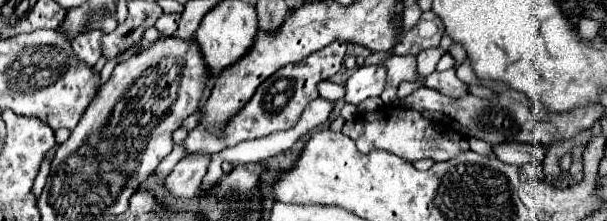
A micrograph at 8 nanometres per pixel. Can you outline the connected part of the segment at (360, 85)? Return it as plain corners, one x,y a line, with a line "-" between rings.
369,65
369,67
359,67
353,71
353,75
347,81
347,103
359,105
367,97
381,95
387,87
387,69
381,65

